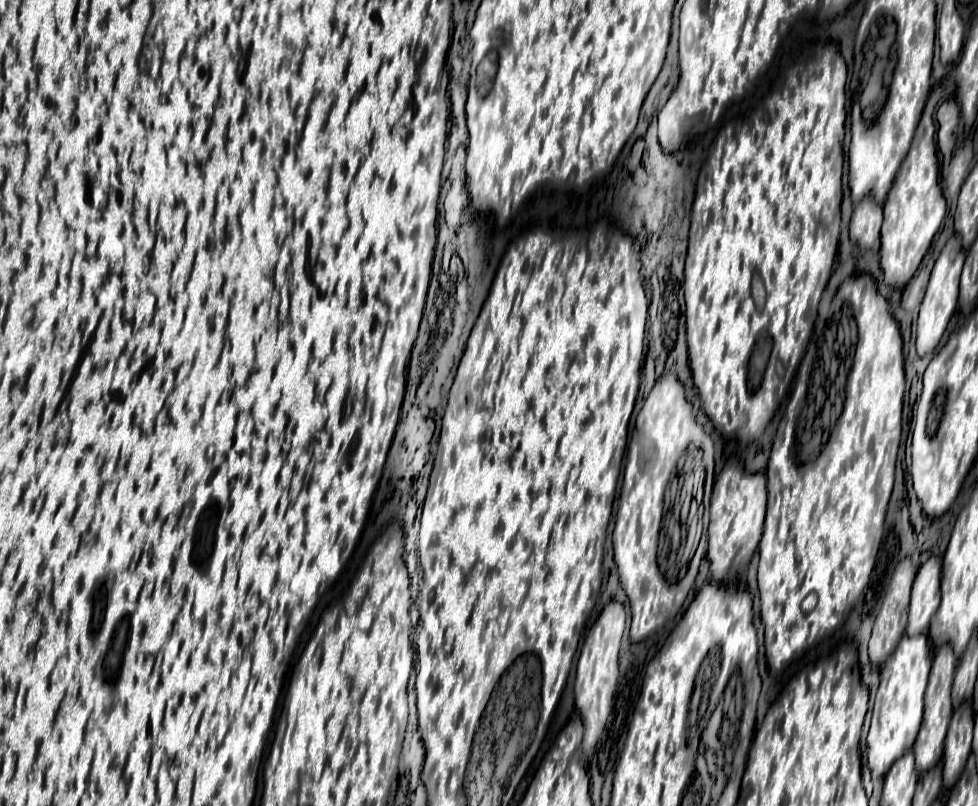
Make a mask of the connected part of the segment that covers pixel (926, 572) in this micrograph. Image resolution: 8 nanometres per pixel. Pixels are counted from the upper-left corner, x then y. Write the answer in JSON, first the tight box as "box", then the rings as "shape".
{"box":[907,556,943,636],"shape":[[[929,556],[927,562],[921,564],[911,592],[911,606],[909,606],[909,624],[907,634],[915,636],[927,632],[933,614],[941,602],[939,582],[941,582],[943,562],[937,556]]]}

